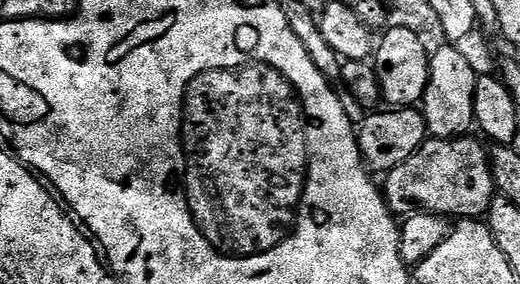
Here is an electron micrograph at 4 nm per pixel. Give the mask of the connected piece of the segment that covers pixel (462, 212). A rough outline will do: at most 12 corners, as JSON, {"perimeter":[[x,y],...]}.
{"perimeter":[[425,140],[382,181],[393,215],[480,219],[490,153]]}

